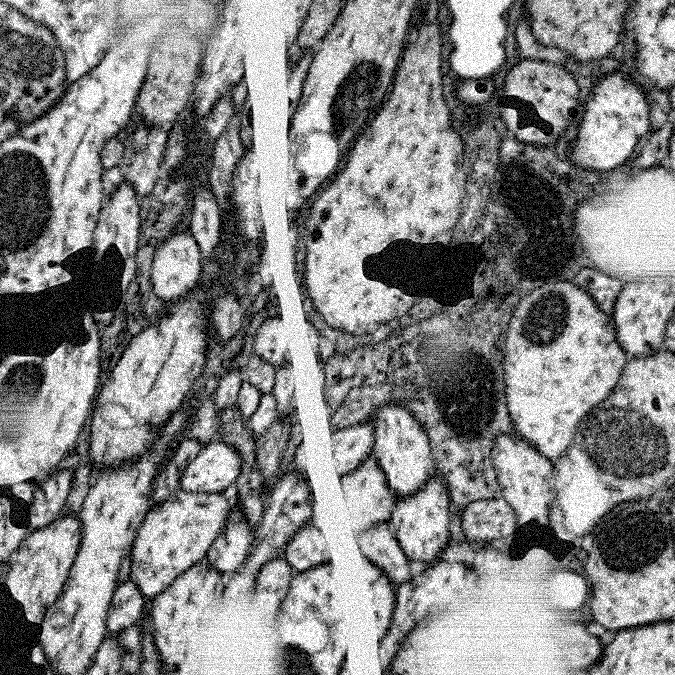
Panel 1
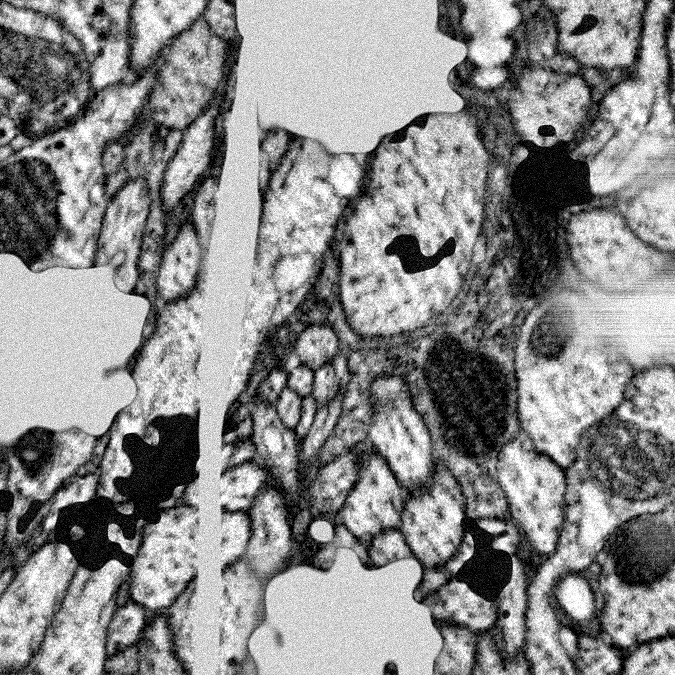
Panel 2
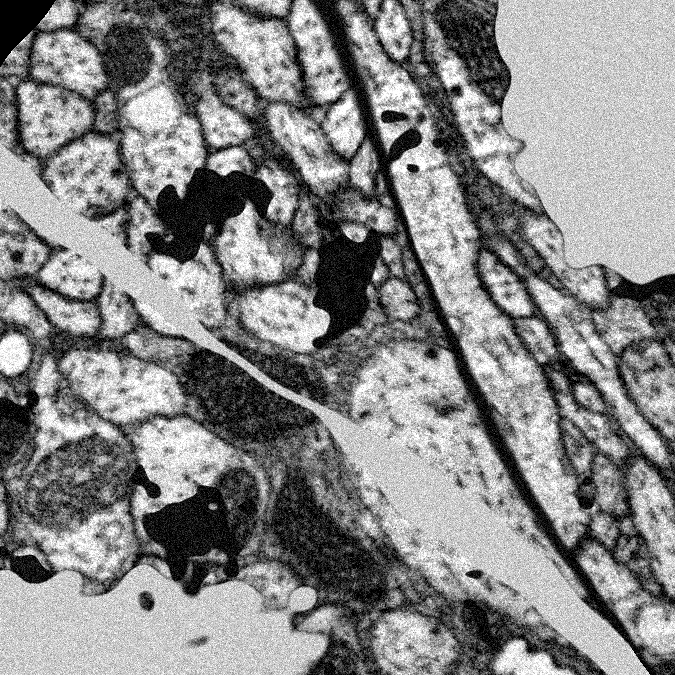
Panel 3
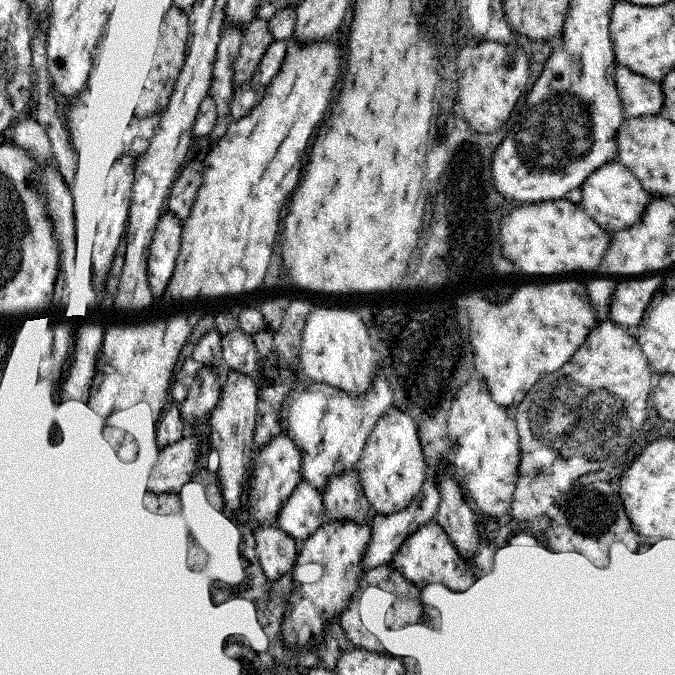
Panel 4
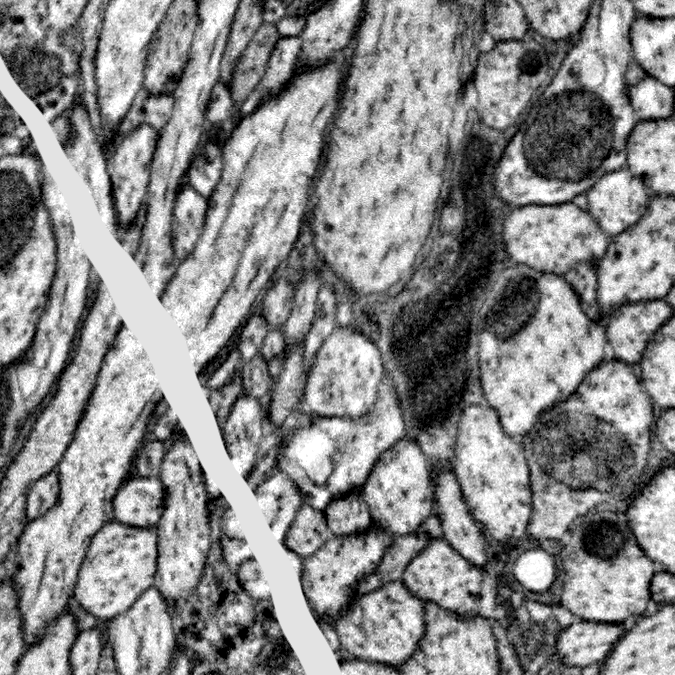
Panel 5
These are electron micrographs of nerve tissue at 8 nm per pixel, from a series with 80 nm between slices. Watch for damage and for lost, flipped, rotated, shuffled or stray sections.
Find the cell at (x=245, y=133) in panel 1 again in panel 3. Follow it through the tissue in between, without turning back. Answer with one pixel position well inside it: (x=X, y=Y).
(x=578, y=451)

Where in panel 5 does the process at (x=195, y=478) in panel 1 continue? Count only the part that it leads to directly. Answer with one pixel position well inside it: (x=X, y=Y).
(x=139, y=503)

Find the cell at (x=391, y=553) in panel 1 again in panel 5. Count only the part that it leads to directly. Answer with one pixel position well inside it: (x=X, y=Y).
(x=348, y=516)

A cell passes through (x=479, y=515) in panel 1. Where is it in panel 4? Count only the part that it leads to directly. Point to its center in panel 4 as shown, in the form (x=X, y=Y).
(x=388, y=533)

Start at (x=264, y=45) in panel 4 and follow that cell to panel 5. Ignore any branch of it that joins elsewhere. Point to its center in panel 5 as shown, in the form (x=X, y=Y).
(x=249, y=71)

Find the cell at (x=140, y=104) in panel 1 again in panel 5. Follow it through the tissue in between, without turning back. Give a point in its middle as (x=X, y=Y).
(x=168, y=54)

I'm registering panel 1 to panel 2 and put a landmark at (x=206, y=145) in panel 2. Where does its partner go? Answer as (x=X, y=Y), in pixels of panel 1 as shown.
(x=191, y=134)

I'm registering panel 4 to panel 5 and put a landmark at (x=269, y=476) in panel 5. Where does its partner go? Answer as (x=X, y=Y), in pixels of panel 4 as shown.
(x=266, y=446)

